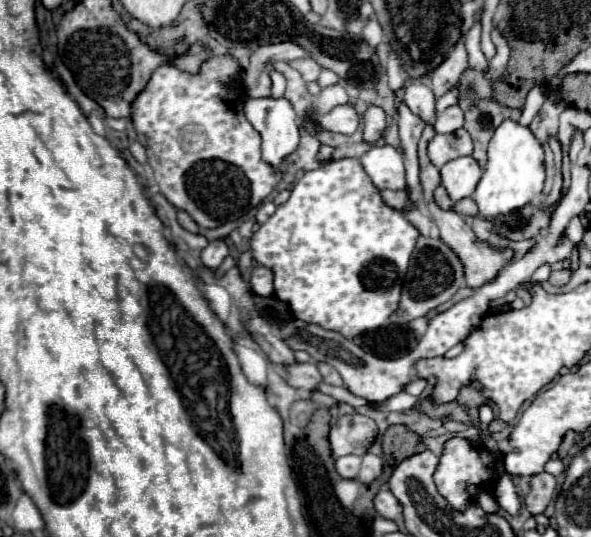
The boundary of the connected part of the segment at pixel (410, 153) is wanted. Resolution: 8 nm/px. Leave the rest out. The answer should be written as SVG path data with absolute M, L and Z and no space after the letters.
M405 103L400 104L398 108L400 120L400 144L402 144L402 154L404 154L404 164L406 164L406 182L410 188L410 196L412 202L418 204L422 198L422 190L420 190L420 182L418 182L418 156L416 156L416 142L422 134L422 128L426 126L426 122L418 116L414 116Z

